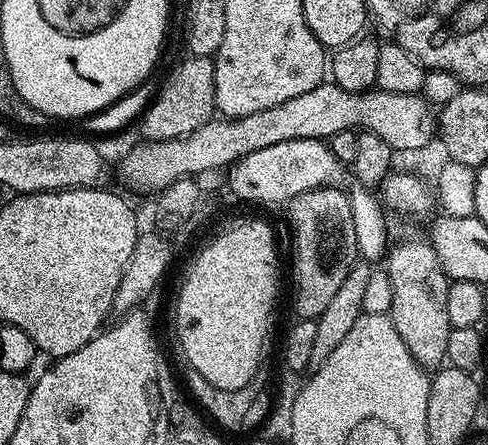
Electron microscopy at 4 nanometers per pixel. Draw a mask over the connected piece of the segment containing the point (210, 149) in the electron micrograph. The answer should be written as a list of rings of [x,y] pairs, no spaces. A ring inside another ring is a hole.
[[[323,80],[311,92],[302,92],[275,108],[263,108],[263,112],[251,112],[242,118],[214,116],[195,132],[182,138],[151,142],[141,140],[125,154],[121,162],[121,178],[133,190],[149,194],[166,190],[181,178],[193,178],[197,174],[209,174],[212,170],[224,171],[259,148],[271,148],[271,144],[283,144],[283,140],[327,140],[335,132],[360,128],[387,140],[394,152],[421,150],[435,138],[435,110],[420,94],[387,92],[370,88],[360,94],[350,94],[332,80]]]

